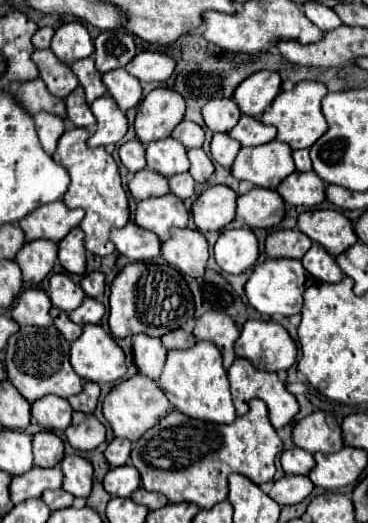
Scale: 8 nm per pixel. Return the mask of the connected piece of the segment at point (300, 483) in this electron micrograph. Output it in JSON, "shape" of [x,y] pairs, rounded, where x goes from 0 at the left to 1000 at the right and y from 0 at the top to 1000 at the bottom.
{"shape":[[[799,906],[799,910],[772,910],[772,914],[750,918],[728,948],[739,956],[750,956],[761,967],[810,964],[842,948],[848,933],[853,933],[853,925],[842,922],[837,910],[804,910]]]}

